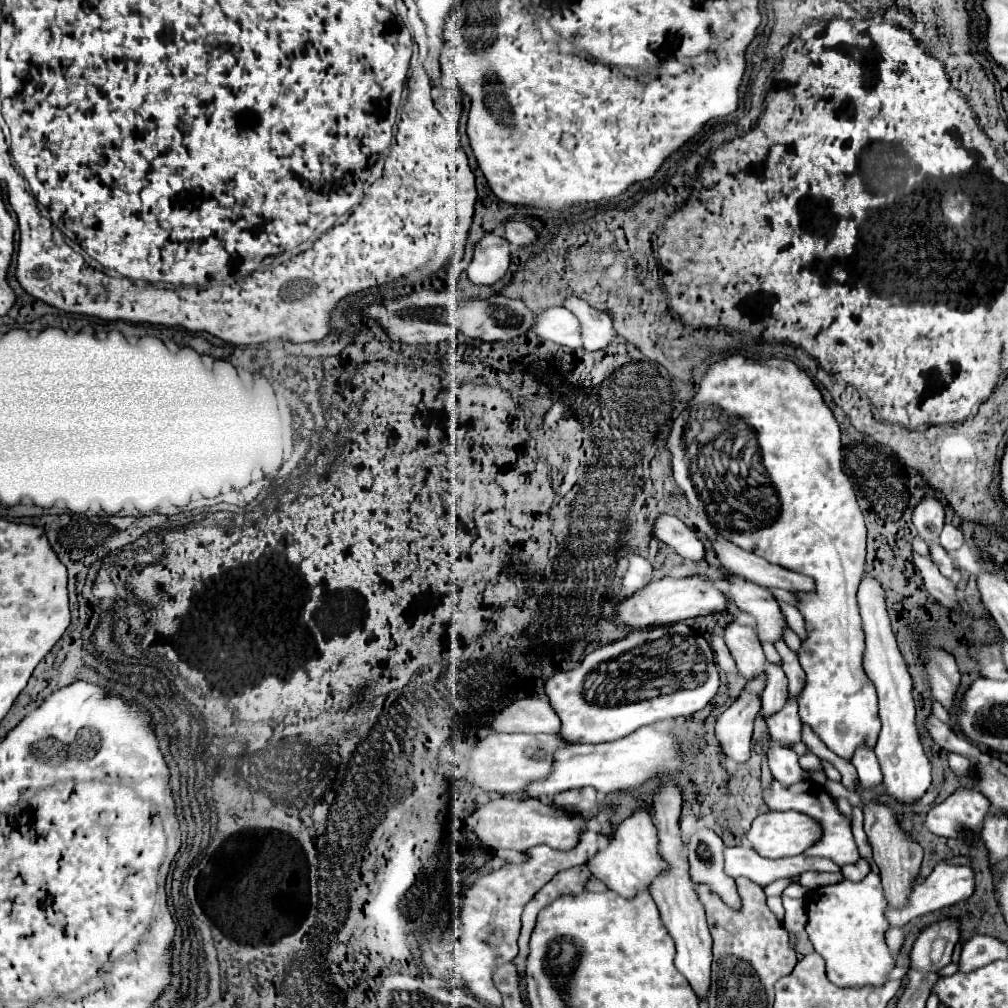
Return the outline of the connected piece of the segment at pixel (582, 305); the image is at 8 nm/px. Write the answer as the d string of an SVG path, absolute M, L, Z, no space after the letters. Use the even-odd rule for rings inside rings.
M567 298L565 306L571 312L575 312L575 316L579 316L579 320L581 320L585 350L591 350L591 352L607 350L609 346L613 346L617 342L617 332L613 328L611 316L607 312L595 310L579 298Z

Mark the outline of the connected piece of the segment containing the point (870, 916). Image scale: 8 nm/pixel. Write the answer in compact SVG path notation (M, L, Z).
M869 872L861 882L841 880L831 886L821 886L805 896L807 904L807 934L817 954L823 956L827 978L837 986L861 988L861 986L883 986L887 974L895 968L885 932L889 922L885 918L887 902L883 898L881 878Z

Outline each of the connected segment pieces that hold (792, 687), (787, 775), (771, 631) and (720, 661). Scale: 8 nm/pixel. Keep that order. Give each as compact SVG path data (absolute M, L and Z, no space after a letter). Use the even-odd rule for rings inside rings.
M785 642L775 644L775 648L777 648L777 652L783 658L783 670L785 670L787 680L789 680L789 698L797 700L801 690L803 690L803 684L805 684L805 672L801 668L799 660L797 660L797 654L791 652Z
M773 746L773 748L769 748L767 758L769 758L769 770L771 770L773 778L779 780L781 786L789 788L797 782L811 780L809 774L799 766L799 756L791 748Z
M733 578L729 580L731 588L729 588L729 598L747 614L751 614L757 622L755 630L759 634L761 642L769 642L775 644L779 640L783 640L783 632L787 628L785 616L775 600L775 596L749 580L743 578Z
M717 626L717 628L711 632L711 636L713 636L711 648L713 648L713 652L715 652L717 666L719 666L723 672L727 672L727 674L737 674L735 660L733 660L731 652L729 652L729 648L727 648L725 640L723 640L723 628L719 628L719 626Z

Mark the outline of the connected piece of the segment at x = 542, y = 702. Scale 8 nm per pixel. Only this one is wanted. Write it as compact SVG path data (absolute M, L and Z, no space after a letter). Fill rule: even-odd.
M525 696L521 700L511 702L507 708L503 708L495 718L491 720L491 728L495 730L492 734L508 734L498 732L559 732L559 716L553 712L551 704L547 698L535 698L535 696Z

